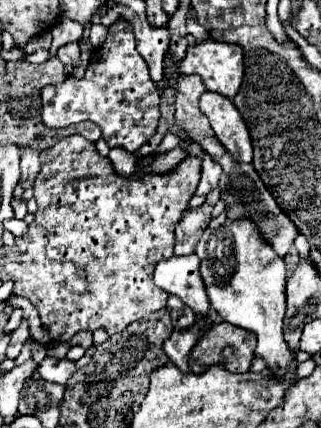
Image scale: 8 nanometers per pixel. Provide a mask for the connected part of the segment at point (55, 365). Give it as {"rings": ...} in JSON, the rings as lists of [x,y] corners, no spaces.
{"rings":[[[44,357],[38,365],[38,371],[40,375],[46,379],[46,381],[52,381],[52,383],[60,383],[64,385],[76,371],[76,363],[70,361],[70,359],[56,359],[56,357]]]}

